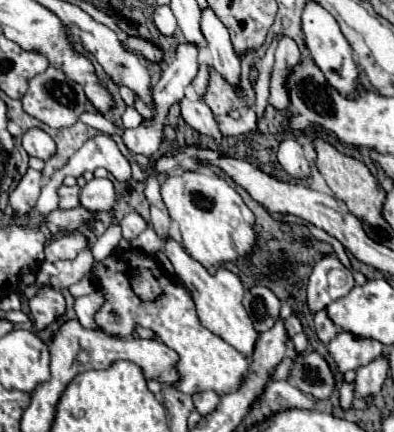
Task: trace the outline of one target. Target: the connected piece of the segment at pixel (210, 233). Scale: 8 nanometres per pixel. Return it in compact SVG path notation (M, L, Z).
M180 174L162 182L162 198L178 222L186 252L200 262L210 274L228 262L252 256L258 234L254 230L254 214L238 196L238 192L214 174Z

